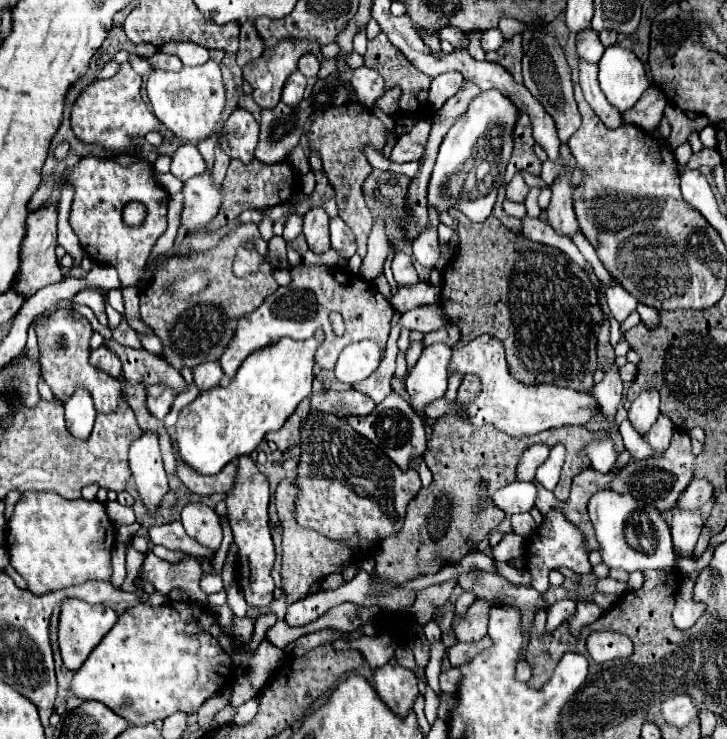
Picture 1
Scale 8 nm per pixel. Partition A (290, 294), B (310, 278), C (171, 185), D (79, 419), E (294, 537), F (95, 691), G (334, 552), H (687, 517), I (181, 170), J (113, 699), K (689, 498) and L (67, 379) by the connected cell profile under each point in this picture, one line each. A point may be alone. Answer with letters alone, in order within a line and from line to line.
A B
C
D
E G
F J
H
I
K
L

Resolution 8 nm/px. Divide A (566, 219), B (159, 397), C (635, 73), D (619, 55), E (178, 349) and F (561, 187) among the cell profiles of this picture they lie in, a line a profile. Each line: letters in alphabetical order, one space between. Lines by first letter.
A F
B
C D
E

